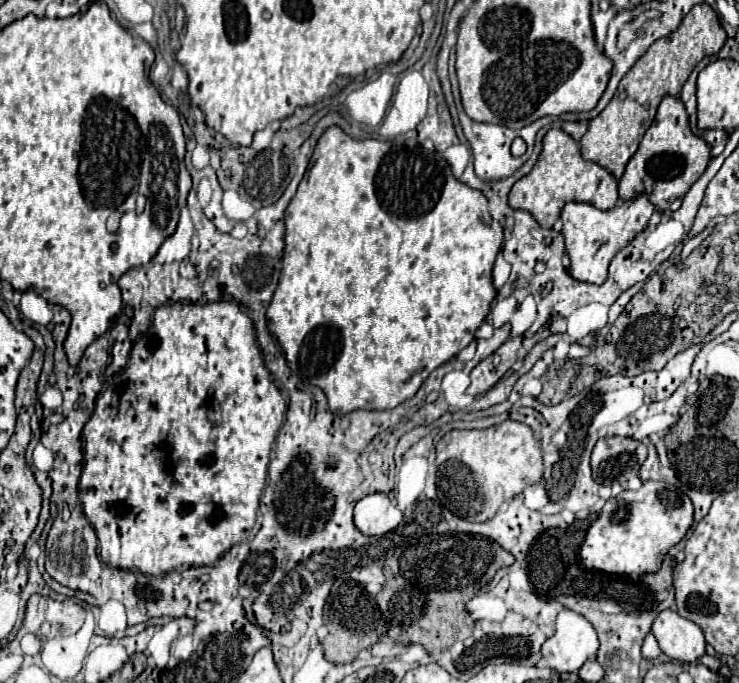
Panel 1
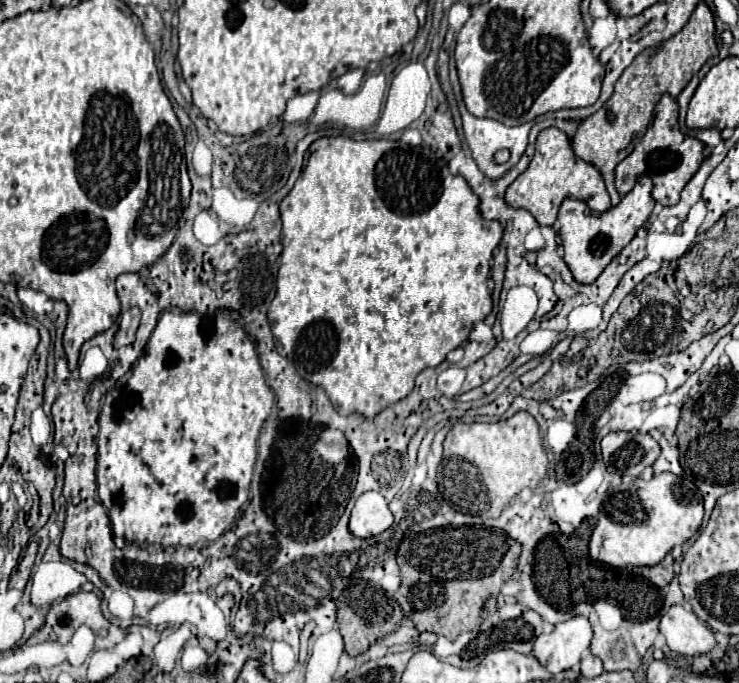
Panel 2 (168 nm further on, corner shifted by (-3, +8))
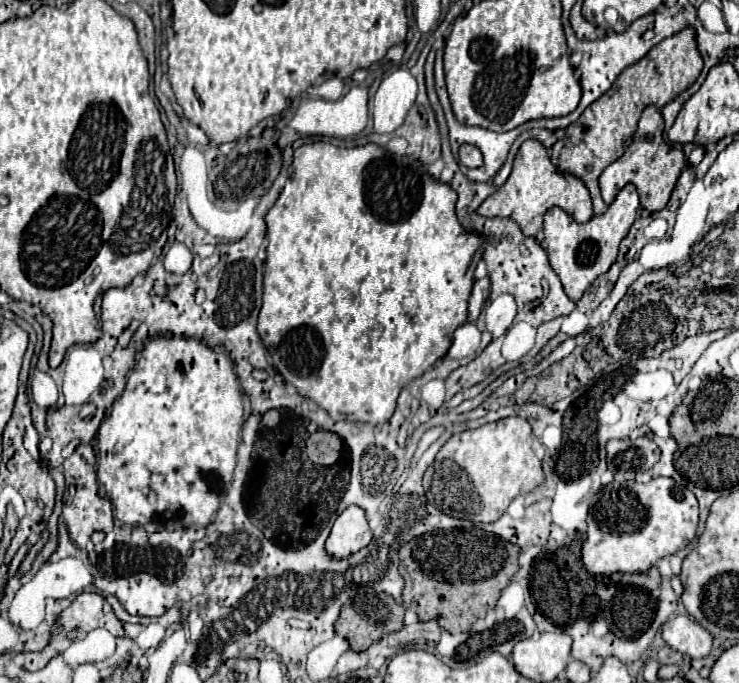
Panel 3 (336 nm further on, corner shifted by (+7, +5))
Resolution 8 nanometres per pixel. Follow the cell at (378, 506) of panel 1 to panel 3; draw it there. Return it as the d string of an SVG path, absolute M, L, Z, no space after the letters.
M349 506L345 512L335 520L333 530L325 542L325 548L335 558L345 558L353 552L359 552L365 548L373 538L373 532L369 528L365 510L359 506Z

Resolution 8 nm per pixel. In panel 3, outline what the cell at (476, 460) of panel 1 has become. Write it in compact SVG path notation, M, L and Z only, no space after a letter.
M521 416L503 418L475 430L453 434L429 468L433 470L433 480L427 490L427 500L453 518L495 522L515 496L535 490L545 480L541 460L535 456L531 444L531 426Z

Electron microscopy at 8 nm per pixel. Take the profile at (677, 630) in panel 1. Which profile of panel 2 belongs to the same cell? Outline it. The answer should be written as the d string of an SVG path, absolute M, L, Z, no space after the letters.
M673 605L667 615L663 615L659 629L669 649L685 657L697 657L715 647L713 631L689 607Z

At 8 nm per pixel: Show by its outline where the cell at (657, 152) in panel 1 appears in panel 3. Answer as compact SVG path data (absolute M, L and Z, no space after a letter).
M647 106L639 118L639 128L633 136L631 146L625 150L625 154L619 160L609 164L601 172L601 176L599 176L601 196L607 204L611 204L613 198L617 196L617 192L625 184L633 184L639 190L641 206L645 210L649 210L649 212L663 210L671 198L671 192L673 192L679 176L681 176L681 170L685 166L687 166L687 158L685 158L683 150L679 146L665 144L665 140L663 140L663 116L661 116L659 108Z

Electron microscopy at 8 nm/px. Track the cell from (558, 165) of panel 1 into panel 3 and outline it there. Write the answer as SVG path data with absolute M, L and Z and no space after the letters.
M531 138L521 144L507 182L479 206L479 214L511 218L521 226L527 236L537 236L537 232L541 230L543 214L553 206L563 208L577 222L589 222L589 218L593 216L593 204L585 182L569 172L557 170L551 164L545 144Z

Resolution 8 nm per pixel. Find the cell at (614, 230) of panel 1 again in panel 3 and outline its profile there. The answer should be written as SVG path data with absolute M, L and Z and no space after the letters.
M627 184L617 194L617 198L613 200L613 204L609 206L609 210L605 214L593 216L585 224L575 222L559 206L553 206L545 214L543 248L547 244L547 254L549 254L551 268L559 276L559 280L561 280L561 284L565 288L565 294L571 300L579 300L583 296L583 292L593 284L593 280L599 274L607 272L609 266L615 262L617 252L619 252L619 244L627 236L629 228L633 226L633 222L637 218L637 210L639 210L639 194L637 194L637 188L633 184Z

